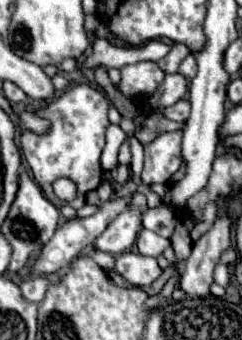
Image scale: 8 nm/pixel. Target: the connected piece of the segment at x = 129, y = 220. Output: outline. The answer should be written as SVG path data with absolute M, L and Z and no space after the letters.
M133 193L131 203L123 213L119 213L111 225L97 237L95 249L107 253L125 253L135 243L137 233L141 231L141 219L147 213L147 197L143 193Z

